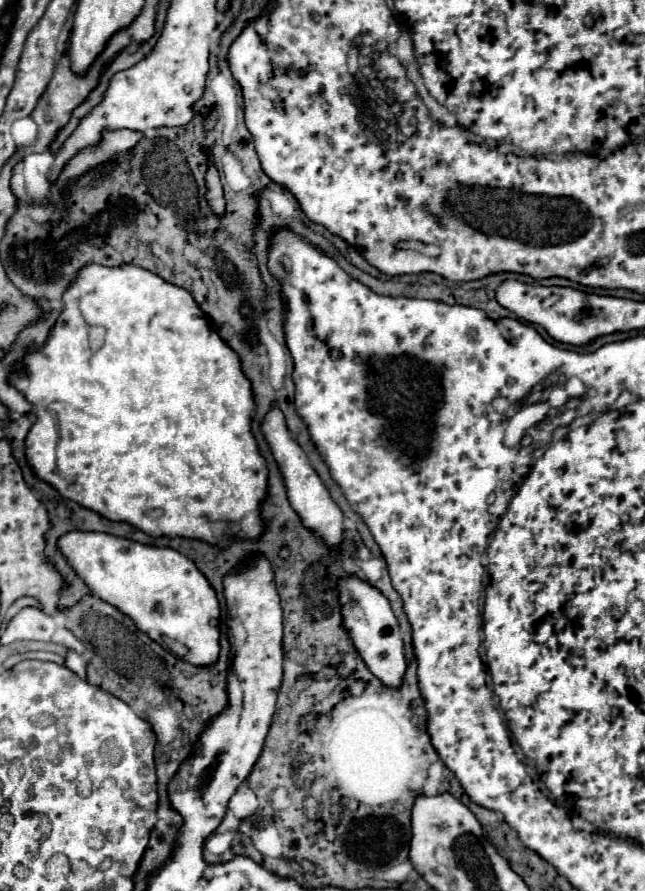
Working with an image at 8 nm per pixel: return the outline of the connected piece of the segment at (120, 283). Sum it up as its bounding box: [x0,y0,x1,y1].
[12,264,268,548]

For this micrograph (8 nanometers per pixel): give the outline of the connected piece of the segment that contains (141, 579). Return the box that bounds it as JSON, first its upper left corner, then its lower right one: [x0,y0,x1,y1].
[58,532,220,666]

